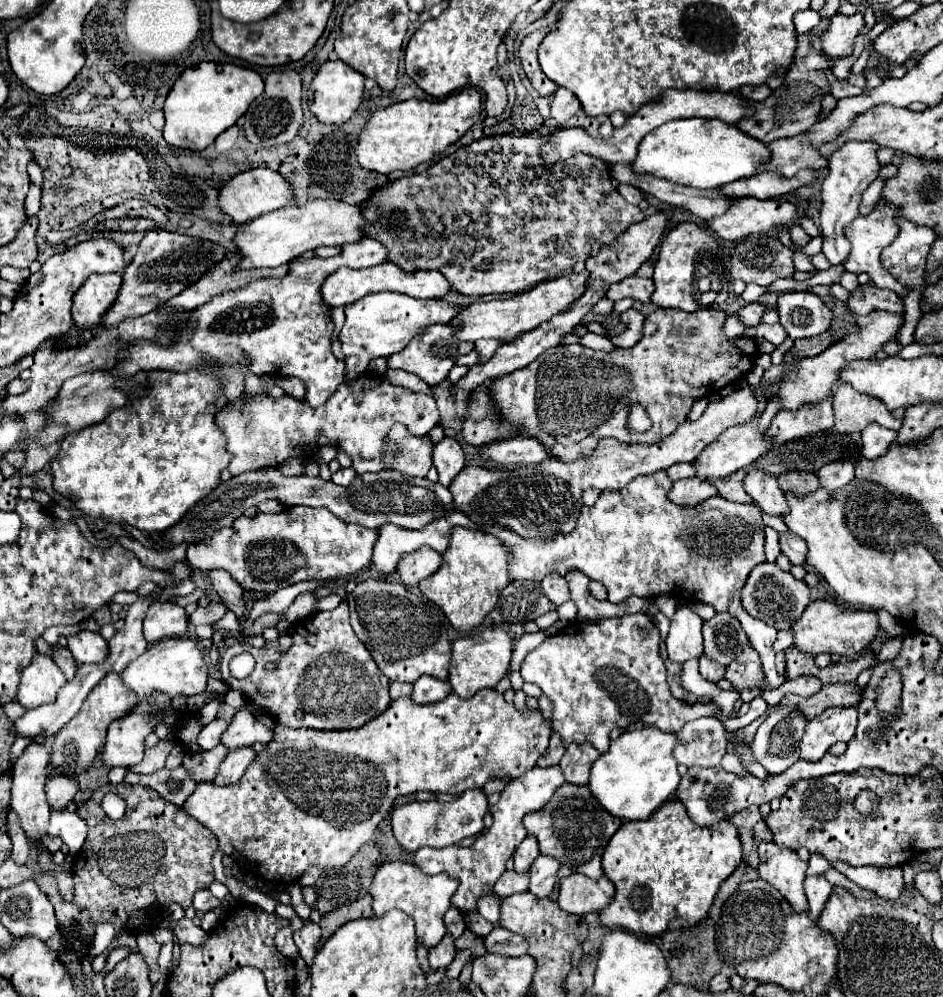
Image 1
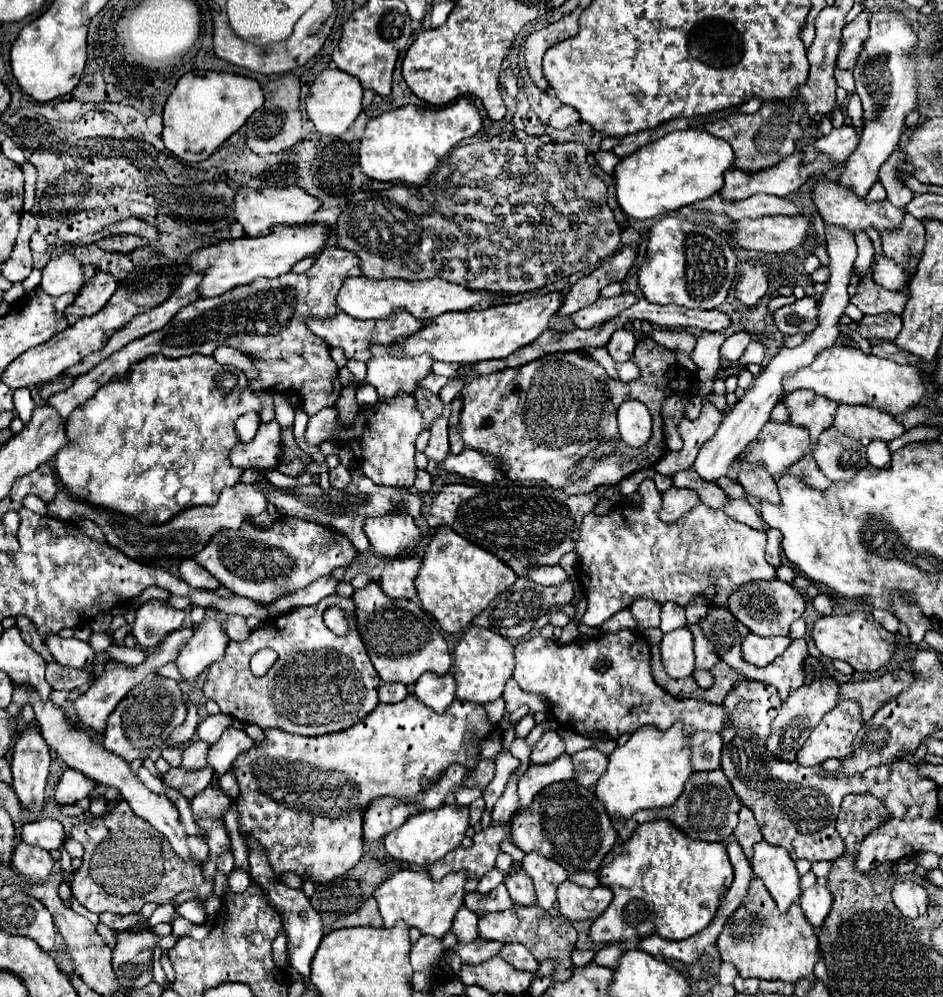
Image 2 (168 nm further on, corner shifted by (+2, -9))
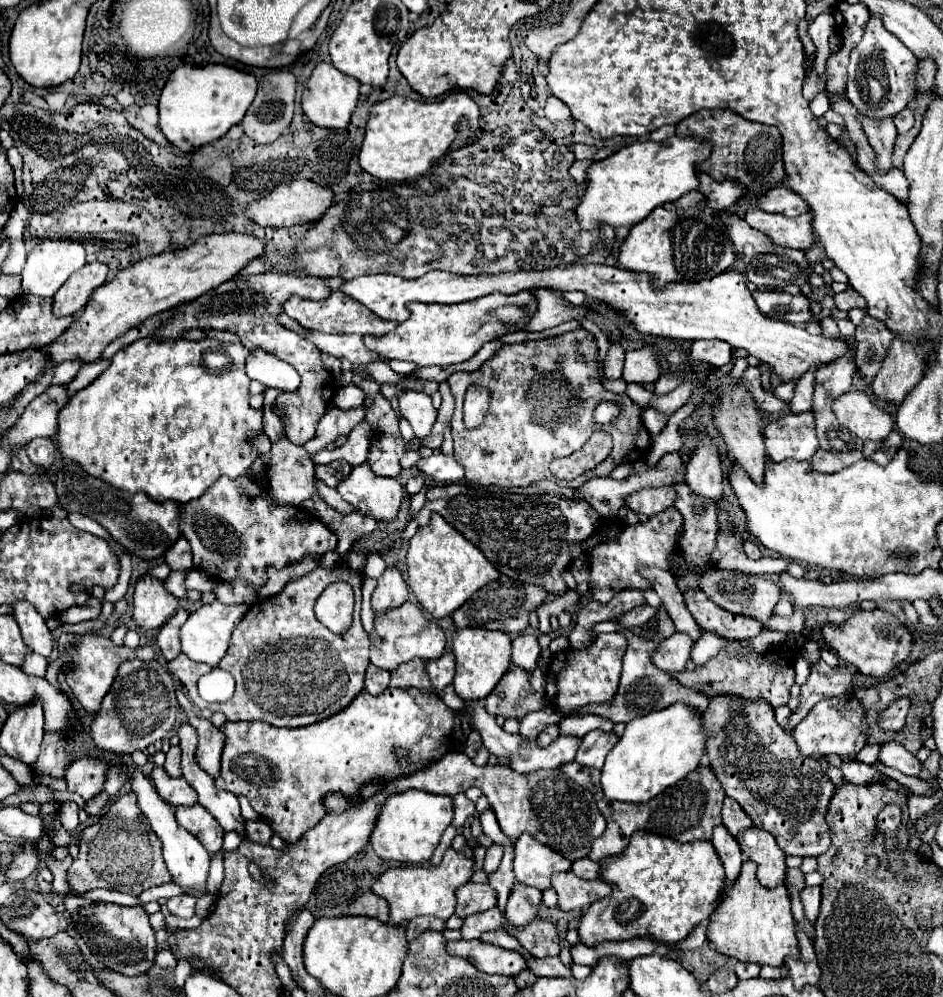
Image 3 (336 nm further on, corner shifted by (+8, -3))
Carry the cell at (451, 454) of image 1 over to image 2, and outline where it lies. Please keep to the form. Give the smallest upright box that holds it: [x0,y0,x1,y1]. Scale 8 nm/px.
[425,418,449,462]

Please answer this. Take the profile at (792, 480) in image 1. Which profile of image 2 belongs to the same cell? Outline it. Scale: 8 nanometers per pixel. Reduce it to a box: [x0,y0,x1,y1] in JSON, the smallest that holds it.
[789,454,833,490]

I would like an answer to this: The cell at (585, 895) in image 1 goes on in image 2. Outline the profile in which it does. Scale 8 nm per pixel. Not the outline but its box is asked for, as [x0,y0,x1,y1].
[557,880,613,920]

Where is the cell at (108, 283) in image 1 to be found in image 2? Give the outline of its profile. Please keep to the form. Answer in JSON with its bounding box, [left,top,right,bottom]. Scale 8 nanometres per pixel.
[65,272,117,324]

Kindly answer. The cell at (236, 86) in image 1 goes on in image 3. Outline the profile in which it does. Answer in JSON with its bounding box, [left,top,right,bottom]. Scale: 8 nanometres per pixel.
[159,64,257,152]

